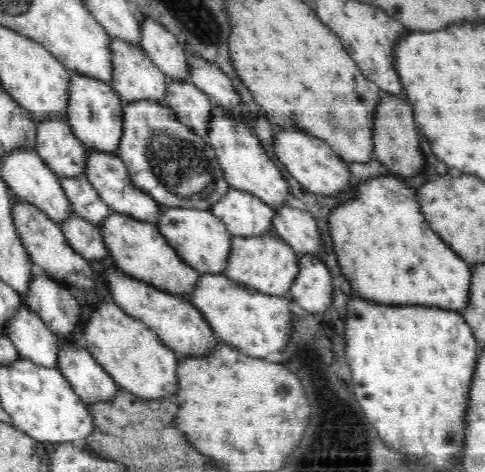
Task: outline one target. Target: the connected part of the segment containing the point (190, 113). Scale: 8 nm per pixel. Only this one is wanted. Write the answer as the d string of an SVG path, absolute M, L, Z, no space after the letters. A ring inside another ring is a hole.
M168 79L163 101L164 105L176 112L176 118L180 123L207 139L213 108L208 94L198 89L191 81Z

